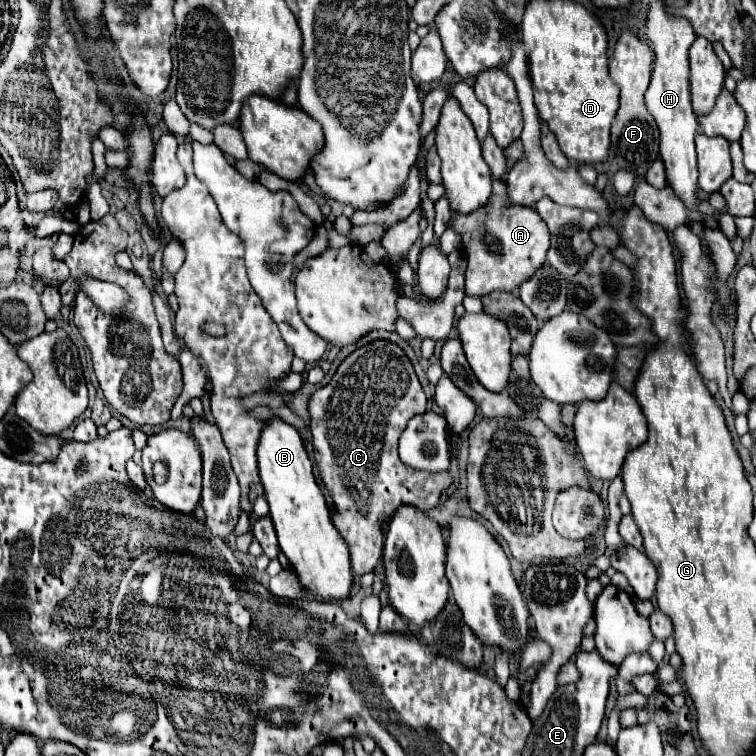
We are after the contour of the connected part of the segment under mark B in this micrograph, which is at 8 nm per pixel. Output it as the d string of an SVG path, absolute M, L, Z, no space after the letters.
M277 416L267 418L265 428L259 434L257 464L271 518L277 530L279 548L297 570L301 584L321 600L345 598L353 582L349 550L341 540L341 534L333 528L329 508L325 504L323 492L315 482L313 466L305 452L299 430Z

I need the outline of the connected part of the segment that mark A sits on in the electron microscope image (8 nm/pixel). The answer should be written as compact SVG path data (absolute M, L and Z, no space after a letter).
M493 178L493 194L489 202L471 214L451 212L451 228L461 236L461 250L467 258L467 294L485 296L493 290L513 292L517 284L533 276L549 248L549 230L537 210L509 202L505 180Z

